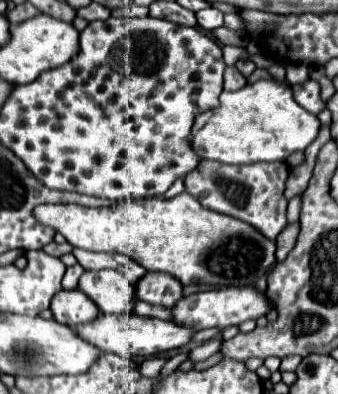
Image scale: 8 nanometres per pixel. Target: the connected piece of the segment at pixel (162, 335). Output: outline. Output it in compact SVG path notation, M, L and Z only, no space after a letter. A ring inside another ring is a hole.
M98 314L96 320L82 324L76 328L84 340L90 340L104 352L114 352L118 356L154 356L160 352L168 352L174 348L182 348L192 342L196 330L194 328L184 328L172 320L158 320L158 318L142 318L136 314L124 314L124 316L104 316Z

